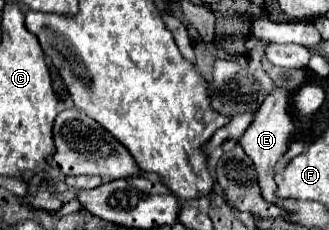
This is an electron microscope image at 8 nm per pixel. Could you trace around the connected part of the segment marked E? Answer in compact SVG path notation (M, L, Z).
M277 86L275 92L265 98L265 102L261 104L259 112L255 114L251 126L239 138L241 148L245 150L245 154L255 164L255 170L259 174L259 186L261 186L263 198L267 198L269 202L275 202L275 188L277 188L275 180L273 180L273 168L275 168L277 160L287 152L291 136L295 134L295 120L293 120L293 114L289 112L289 108L291 108L291 94L287 90L283 90L281 86Z

